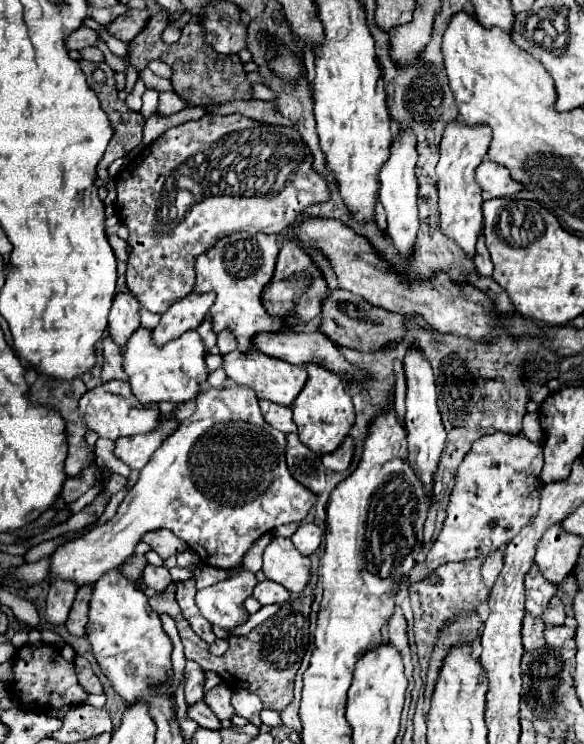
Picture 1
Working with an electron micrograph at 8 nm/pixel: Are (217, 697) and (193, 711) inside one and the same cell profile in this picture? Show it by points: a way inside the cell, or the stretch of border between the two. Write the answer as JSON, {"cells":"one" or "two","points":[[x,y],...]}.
{"cells":"two","points":[[203,701],[216,713],[216,716],[223,722]]}

